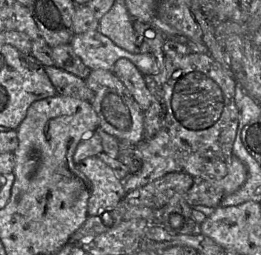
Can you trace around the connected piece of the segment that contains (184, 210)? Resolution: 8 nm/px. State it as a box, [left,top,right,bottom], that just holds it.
[124,172,201,235]

